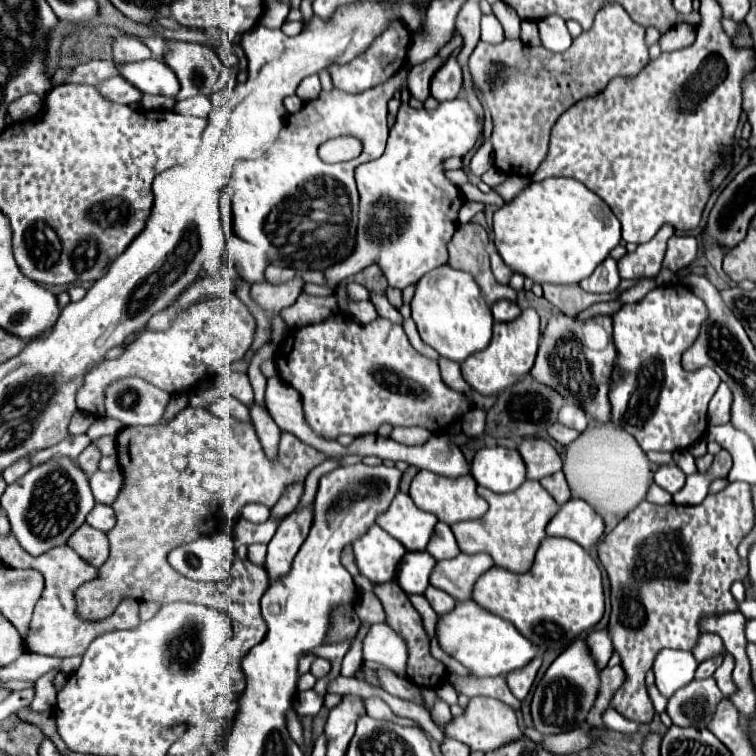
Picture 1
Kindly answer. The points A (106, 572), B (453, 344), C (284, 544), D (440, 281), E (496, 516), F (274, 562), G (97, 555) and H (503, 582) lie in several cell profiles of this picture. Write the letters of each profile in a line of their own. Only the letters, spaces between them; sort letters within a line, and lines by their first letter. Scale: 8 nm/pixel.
A
B D
C F
E
G
H

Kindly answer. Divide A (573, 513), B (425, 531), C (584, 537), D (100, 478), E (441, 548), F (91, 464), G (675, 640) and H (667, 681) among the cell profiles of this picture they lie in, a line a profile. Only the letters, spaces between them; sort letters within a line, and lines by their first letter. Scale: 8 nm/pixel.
A C
B
D
E
F
G
H

